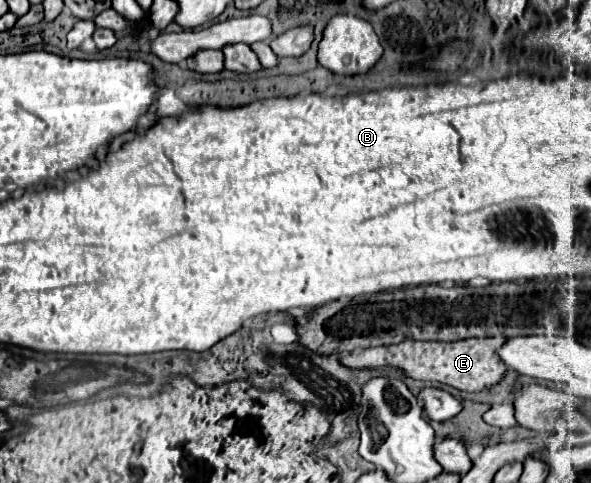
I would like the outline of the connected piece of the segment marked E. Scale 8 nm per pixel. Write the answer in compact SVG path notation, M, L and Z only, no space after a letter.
M469 338L469 340L457 340L457 342L419 342L419 340L403 340L395 346L377 346L367 348L363 352L343 354L341 362L345 366L353 368L377 368L385 364L393 364L401 368L407 376L415 380L429 380L429 382L441 382L449 384L459 390L467 392L479 392L483 388L489 388L497 384L509 368L501 364L501 358L497 356L497 348L505 342L505 338Z

